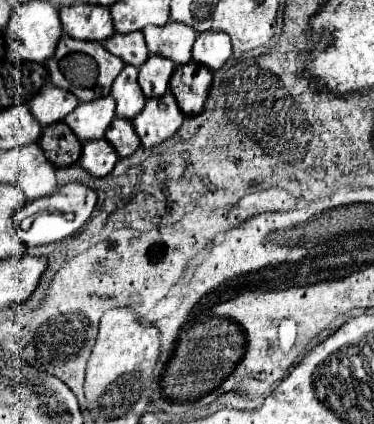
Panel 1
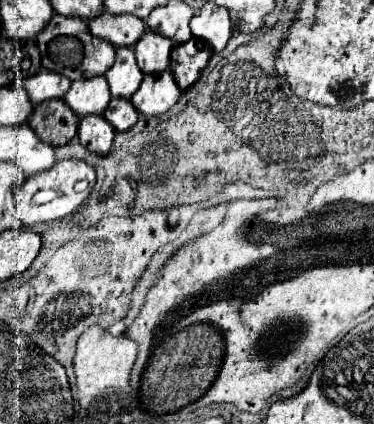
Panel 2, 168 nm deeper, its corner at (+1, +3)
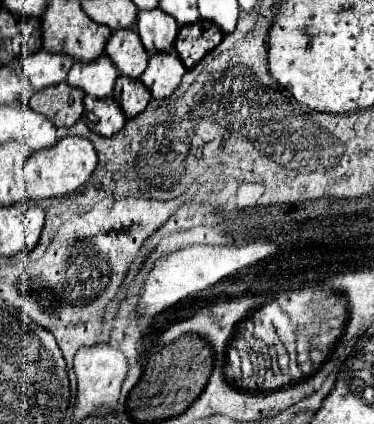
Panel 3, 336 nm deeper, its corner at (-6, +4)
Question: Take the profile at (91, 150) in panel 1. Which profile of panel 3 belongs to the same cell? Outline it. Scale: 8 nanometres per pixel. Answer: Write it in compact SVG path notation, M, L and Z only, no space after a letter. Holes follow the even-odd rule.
M85 95L83 103L85 103L87 111L93 111L99 117L99 123L93 125L95 133L99 133L103 137L111 137L111 135L119 133L119 129L123 129L123 125L125 125L125 113L119 107L119 103L115 103L113 97L97 99L97 97Z

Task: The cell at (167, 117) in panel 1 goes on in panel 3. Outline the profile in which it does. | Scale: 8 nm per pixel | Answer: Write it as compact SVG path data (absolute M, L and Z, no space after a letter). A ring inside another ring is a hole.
M175 51L173 53L153 53L149 57L147 69L143 71L143 77L139 79L149 87L155 99L165 99L175 91L185 71L187 69Z

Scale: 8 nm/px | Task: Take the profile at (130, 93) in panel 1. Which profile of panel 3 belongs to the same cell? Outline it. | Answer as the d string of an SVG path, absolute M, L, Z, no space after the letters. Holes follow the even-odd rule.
M115 29L115 31L111 31L105 53L117 65L121 75L127 75L127 77L133 77L133 79L141 77L141 73L143 73L143 69L147 67L147 61L149 61L149 55L143 49L143 43L139 41L139 35L137 35L135 29Z

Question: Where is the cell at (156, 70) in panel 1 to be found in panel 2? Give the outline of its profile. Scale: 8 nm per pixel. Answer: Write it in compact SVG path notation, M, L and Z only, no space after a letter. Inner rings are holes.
M144 32L144 38L136 44L136 60L144 74L160 74L170 66L170 54L172 54L172 42L168 38L160 38L160 34L148 34Z

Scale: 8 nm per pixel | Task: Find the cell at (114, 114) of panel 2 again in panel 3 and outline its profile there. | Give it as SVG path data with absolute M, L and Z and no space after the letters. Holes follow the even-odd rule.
M121 75L115 81L113 97L121 105L123 113L127 115L127 119L131 119L131 117L135 117L137 113L141 113L147 107L149 99L151 99L151 93L143 83Z

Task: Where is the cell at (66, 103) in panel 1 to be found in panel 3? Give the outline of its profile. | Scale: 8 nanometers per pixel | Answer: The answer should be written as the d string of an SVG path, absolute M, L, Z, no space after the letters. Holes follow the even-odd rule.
M41 49L37 53L29 53L21 63L27 69L33 91L39 91L43 87L63 83L73 65L73 59L65 53L49 53Z

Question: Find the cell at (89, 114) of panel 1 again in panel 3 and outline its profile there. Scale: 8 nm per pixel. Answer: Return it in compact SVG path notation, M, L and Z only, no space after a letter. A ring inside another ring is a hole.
M103 53L99 57L99 61L73 63L73 67L67 75L67 83L81 87L87 95L93 95L93 97L109 97L113 93L117 75L119 73L117 73L113 61L109 61L107 55Z

